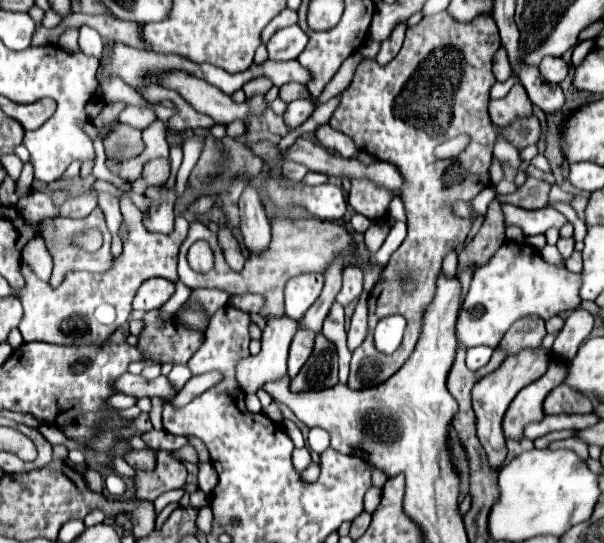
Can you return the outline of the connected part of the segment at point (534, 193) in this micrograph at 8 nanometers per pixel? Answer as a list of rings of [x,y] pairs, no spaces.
[[[527,176],[525,184],[519,186],[513,194],[509,194],[509,196],[497,196],[497,198],[501,202],[509,202],[509,204],[515,204],[515,206],[525,208],[525,210],[537,210],[537,208],[547,206],[547,202],[549,202],[547,200],[549,190],[551,190],[549,182],[535,180],[535,178]]]

